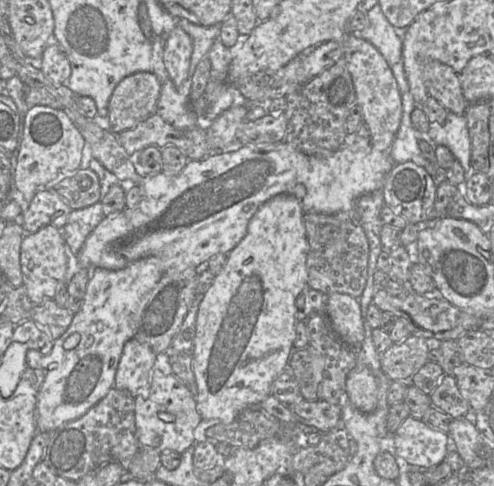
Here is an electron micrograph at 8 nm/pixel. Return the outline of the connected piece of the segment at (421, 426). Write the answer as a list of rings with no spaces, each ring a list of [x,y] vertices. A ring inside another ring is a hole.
[[[409,416],[394,434],[395,456],[403,465],[420,468],[438,466],[447,455],[448,437],[448,433]]]

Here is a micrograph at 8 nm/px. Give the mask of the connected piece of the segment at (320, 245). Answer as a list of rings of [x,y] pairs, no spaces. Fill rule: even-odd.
[[[304,213],[303,221],[309,245],[308,287],[326,296],[342,293],[359,300],[368,278],[369,243],[354,215]]]

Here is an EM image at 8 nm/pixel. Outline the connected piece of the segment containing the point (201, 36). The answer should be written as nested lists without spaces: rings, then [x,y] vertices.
[[[178,19],[178,25],[191,37],[193,42],[193,51],[191,55],[191,62],[188,71],[188,77],[180,87],[177,87],[179,92],[189,97],[192,78],[200,60],[207,56],[209,49],[213,42],[219,37],[219,25],[201,26],[191,23],[186,19]]]

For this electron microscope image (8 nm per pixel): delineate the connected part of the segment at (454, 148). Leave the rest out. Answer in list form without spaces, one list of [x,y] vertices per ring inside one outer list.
[[[448,112],[445,123],[430,123],[428,137],[436,145],[447,147],[460,163],[466,181],[475,173],[471,168],[471,139],[464,115]]]

